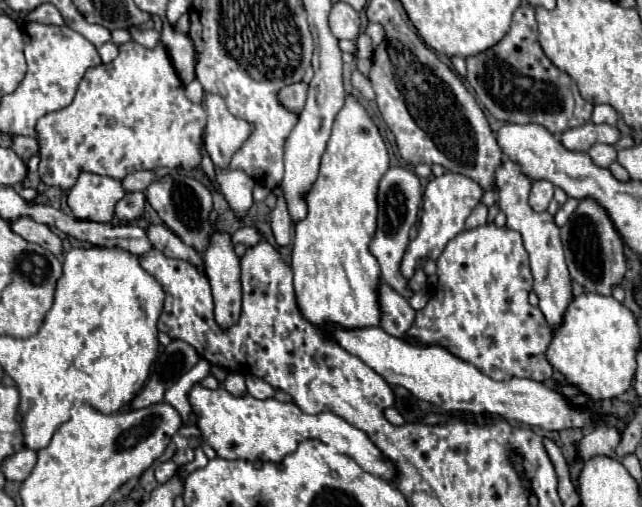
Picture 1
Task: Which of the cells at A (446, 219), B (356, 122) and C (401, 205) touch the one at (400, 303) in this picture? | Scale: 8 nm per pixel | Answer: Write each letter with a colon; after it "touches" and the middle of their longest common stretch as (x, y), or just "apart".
A: apart
B: touches (379, 303)
C: touches (394, 290)

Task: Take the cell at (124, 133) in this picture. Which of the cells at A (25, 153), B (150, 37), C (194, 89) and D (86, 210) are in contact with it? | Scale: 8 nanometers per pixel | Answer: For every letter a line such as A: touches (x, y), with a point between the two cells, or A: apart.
A: touches (37, 144)
B: touches (145, 46)
C: touches (189, 98)
D: touches (94, 174)

